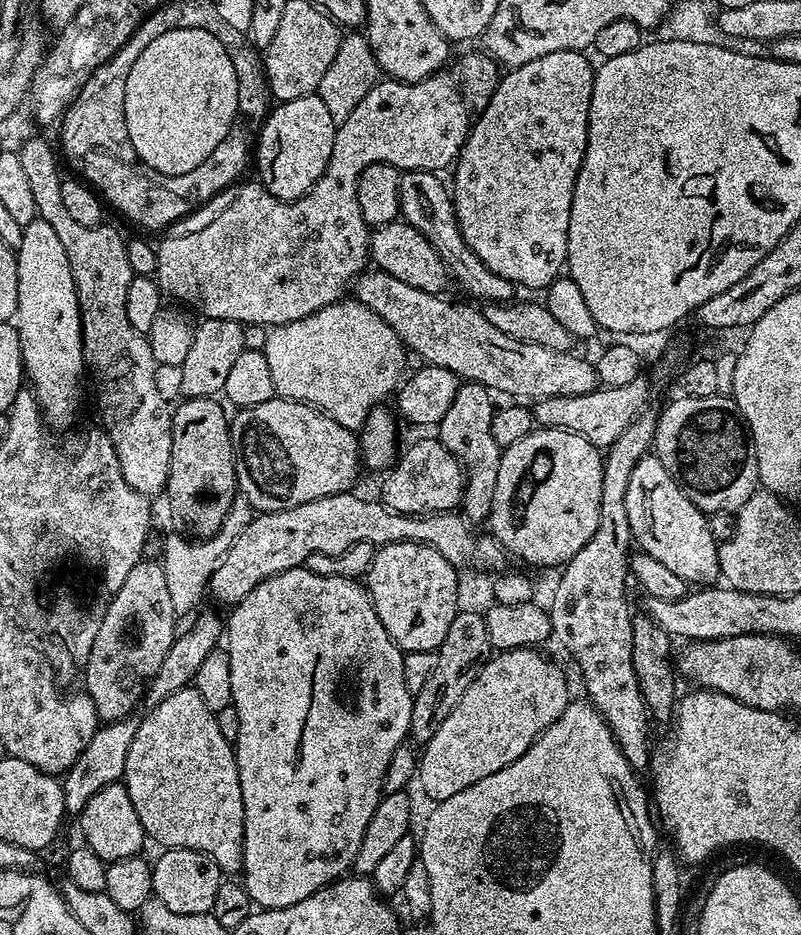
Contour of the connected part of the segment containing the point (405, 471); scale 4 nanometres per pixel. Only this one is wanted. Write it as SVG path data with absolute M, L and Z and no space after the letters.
M438 438L414 441L405 452L403 449L397 455L383 476L379 499L398 514L429 516L435 512L450 512L461 503L464 495L464 470L460 461Z

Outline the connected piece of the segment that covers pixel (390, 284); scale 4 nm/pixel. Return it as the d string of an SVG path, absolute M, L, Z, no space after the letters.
M379 270L361 272L354 281L355 287L355 299L374 314L378 314L382 322L389 324L409 353L417 352L424 364L442 366L459 376L461 381L480 384L496 394L505 392L506 395L512 396L508 398L519 398L524 402L544 400L547 396L590 394L598 387L596 365L591 359L583 360L582 357L576 356L575 351L550 350L546 346L518 342L518 338L510 338L510 334L502 334L498 326L486 322L483 311L471 303L455 304L452 300L443 300L443 295L406 286L406 282Z

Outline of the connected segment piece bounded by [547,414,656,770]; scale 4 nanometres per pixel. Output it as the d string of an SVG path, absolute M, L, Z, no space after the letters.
M641 414L636 417L622 434L606 450L604 456L604 477L602 478L602 502L598 510L598 530L594 538L574 554L567 564L563 565L560 581L552 592L552 604L547 605L550 626L555 643L560 643L572 655L580 676L584 679L584 692L587 703L600 711L600 716L612 732L617 746L622 750L628 767L633 770L647 769L650 764L648 756L648 724L650 717L640 697L634 666L632 665L632 617L633 609L628 609L628 596L624 587L630 584L630 557L634 551L634 541L630 530L630 518L626 518L626 486L630 486L630 474L634 466L644 456L649 455L656 438L656 416Z

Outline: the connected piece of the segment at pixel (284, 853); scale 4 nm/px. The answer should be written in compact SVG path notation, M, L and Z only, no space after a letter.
M303 566L291 568L256 584L254 590L250 590L250 594L246 594L246 598L242 598L231 612L232 617L227 617L226 620L226 647L230 660L230 707L238 710L238 738L234 742L234 751L244 807L242 883L257 909L285 908L294 906L294 902L302 902L302 898L310 898L310 894L333 880L341 879L355 863L366 826L380 805L384 792L384 775L390 766L390 758L394 758L394 750L398 750L398 746L405 743L408 736L414 694L406 690L404 653L390 638L390 634L386 634L386 626L378 622L378 614L372 599L368 597L368 589L359 579L314 574Z

